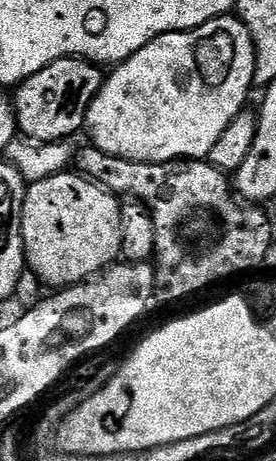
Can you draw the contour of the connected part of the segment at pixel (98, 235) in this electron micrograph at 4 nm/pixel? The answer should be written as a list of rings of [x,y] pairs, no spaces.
[[[73,171],[57,173],[54,177],[32,182],[26,188],[21,212],[26,266],[39,280],[53,285],[49,287],[80,285],[81,282],[98,276],[101,270],[109,268],[121,257],[121,206],[122,202],[104,185]]]

